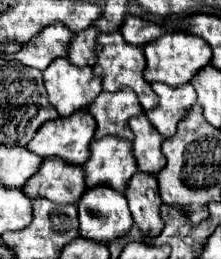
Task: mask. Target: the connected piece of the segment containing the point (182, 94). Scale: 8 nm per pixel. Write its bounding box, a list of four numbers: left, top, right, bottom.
[146,82,196,138]

